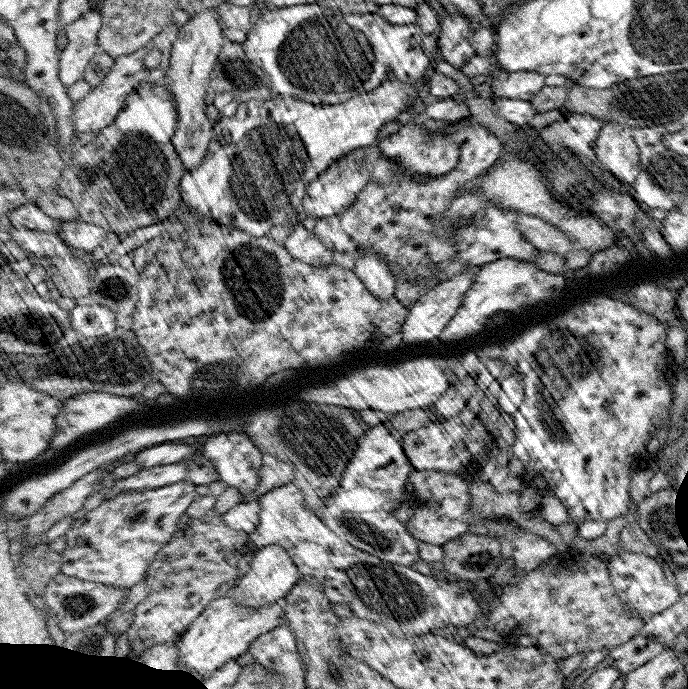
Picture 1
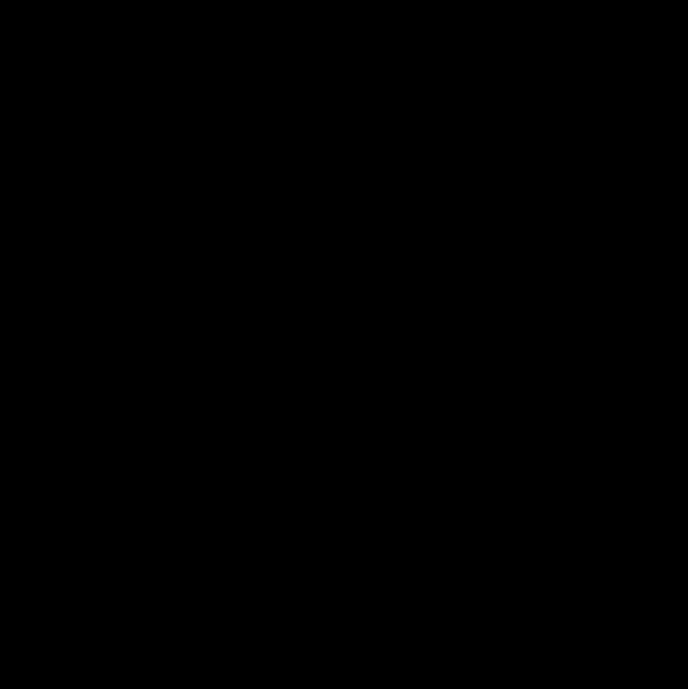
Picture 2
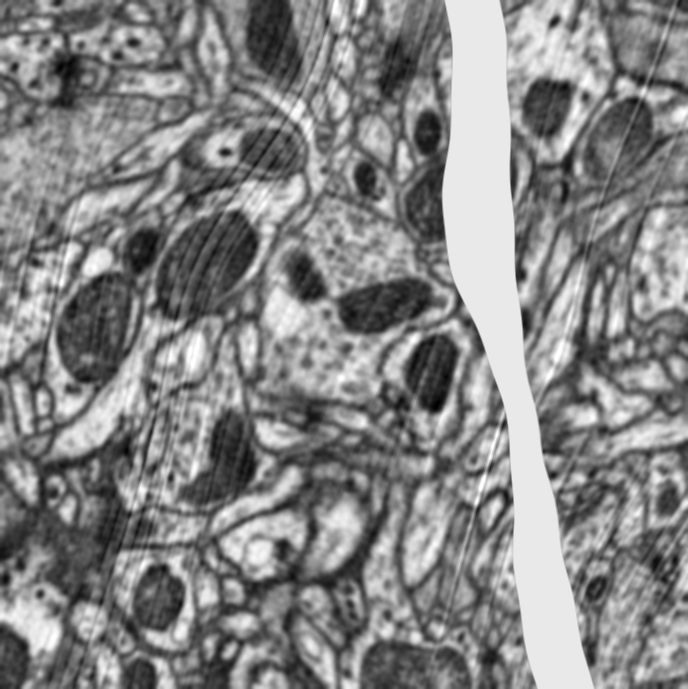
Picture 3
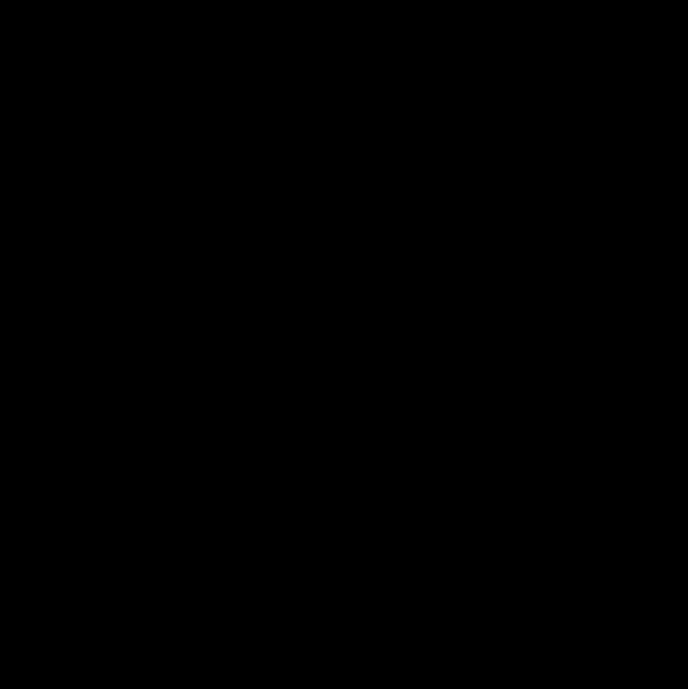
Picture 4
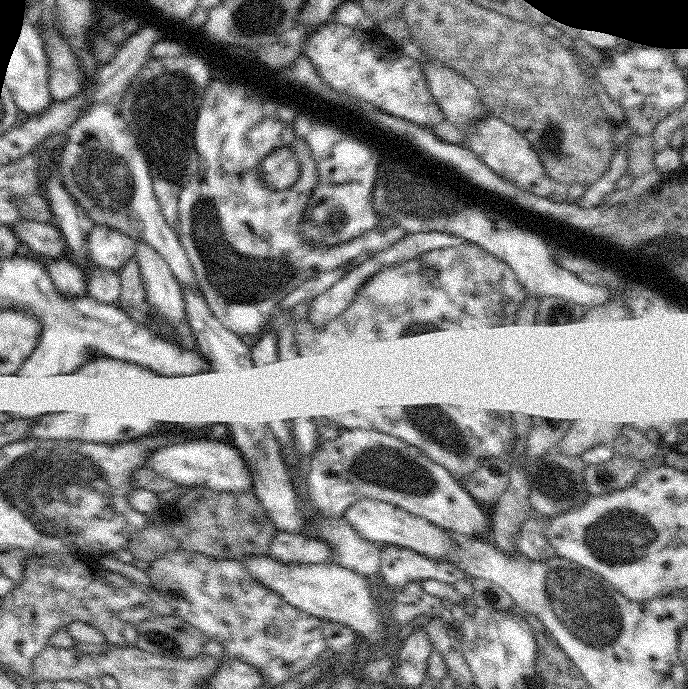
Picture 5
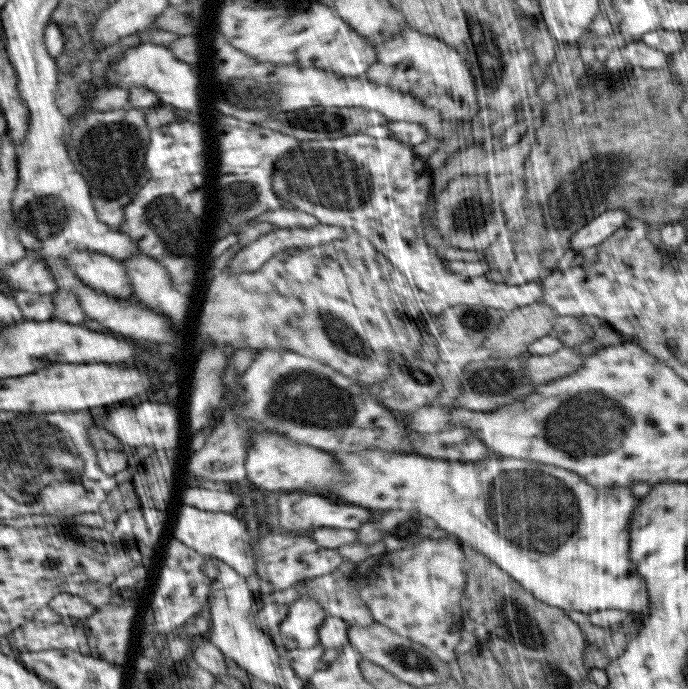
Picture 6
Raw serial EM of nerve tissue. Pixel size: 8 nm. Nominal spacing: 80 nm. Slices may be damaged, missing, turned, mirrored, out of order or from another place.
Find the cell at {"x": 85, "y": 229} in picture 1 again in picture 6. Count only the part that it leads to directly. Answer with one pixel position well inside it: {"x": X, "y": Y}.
{"x": 595, "y": 231}

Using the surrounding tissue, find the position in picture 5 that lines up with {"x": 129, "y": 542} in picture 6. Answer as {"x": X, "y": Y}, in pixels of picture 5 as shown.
{"x": 162, "y": 583}

